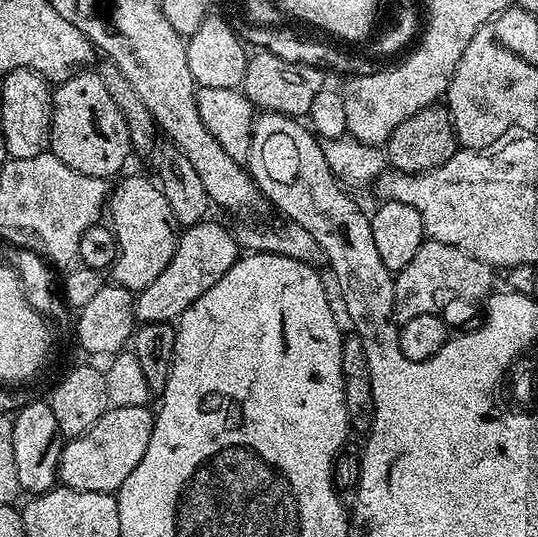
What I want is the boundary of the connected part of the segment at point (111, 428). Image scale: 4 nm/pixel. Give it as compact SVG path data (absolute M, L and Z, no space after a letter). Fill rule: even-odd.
M148 406L138 408L111 407L92 426L77 438L67 439L60 448L58 478L71 490L102 492L119 491L120 486L138 468L138 460L146 456L150 444L154 414Z

